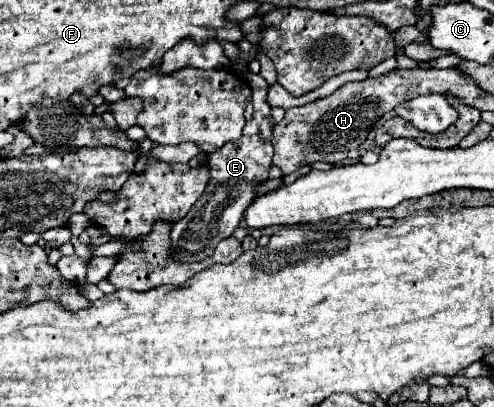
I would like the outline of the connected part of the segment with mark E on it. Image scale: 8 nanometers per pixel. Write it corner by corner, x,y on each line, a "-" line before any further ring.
249,75
249,85
253,89
255,113
249,123
245,123
243,135
237,141
225,143
221,149
207,155
207,167
211,169
211,179
201,195
201,199
191,207
191,211
173,225
171,229
171,257
179,263
203,261
213,255
217,243
225,237
231,237
235,227
243,219
243,211
257,195
257,185
269,179
269,167
273,157
273,125
271,125
271,107
267,105
267,81
261,75

